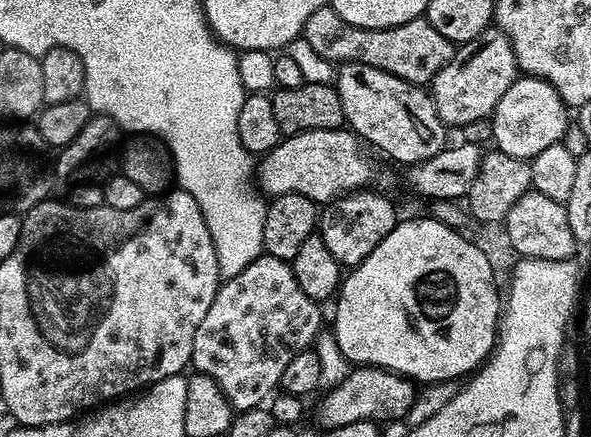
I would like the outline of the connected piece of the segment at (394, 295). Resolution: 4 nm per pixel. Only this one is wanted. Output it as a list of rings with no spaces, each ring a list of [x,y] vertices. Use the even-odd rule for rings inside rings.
[[[431,215],[428,216],[422,217],[421,220],[401,219],[397,222],[394,230],[390,230],[390,234],[386,234],[386,238],[382,238],[382,242],[378,242],[378,246],[374,246],[374,250],[370,250],[368,257],[343,277],[334,297],[336,341],[338,342],[338,350],[342,350],[349,365],[385,368],[388,372],[397,372],[399,376],[420,386],[438,384],[443,380],[459,381],[460,376],[467,377],[469,374],[475,373],[492,356],[498,343],[498,329],[502,323],[502,292],[501,289],[500,292],[496,289],[496,272],[492,269],[491,258],[474,241],[467,240],[462,233],[456,232],[460,230],[457,230],[453,225],[445,224],[444,221],[437,220]]]

